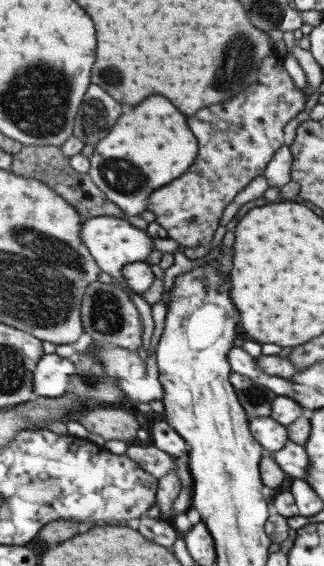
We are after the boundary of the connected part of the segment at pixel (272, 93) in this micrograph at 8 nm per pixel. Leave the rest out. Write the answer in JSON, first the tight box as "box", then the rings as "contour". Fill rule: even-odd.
{"box":[145,50,305,249],"contour":[[[272,50],[260,63],[254,84],[238,92],[232,99],[202,108],[194,116],[190,116],[186,122],[198,140],[196,158],[186,169],[186,173],[168,185],[153,190],[145,204],[145,210],[154,214],[156,224],[164,228],[167,238],[172,238],[185,249],[209,244],[224,207],[254,178],[262,176],[274,152],[283,145],[282,128],[290,118],[304,109],[305,103],[303,92],[292,83],[283,68],[283,60]]]}

